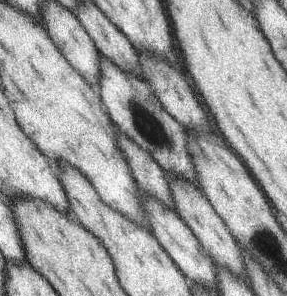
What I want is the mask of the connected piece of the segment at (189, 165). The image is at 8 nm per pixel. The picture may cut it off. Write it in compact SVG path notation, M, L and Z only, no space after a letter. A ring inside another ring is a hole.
M104 54L99 55L100 73L96 85L105 111L122 133L132 138L154 158L164 170L197 185L191 155L187 148L186 131L163 107L142 77L135 76L117 66Z

